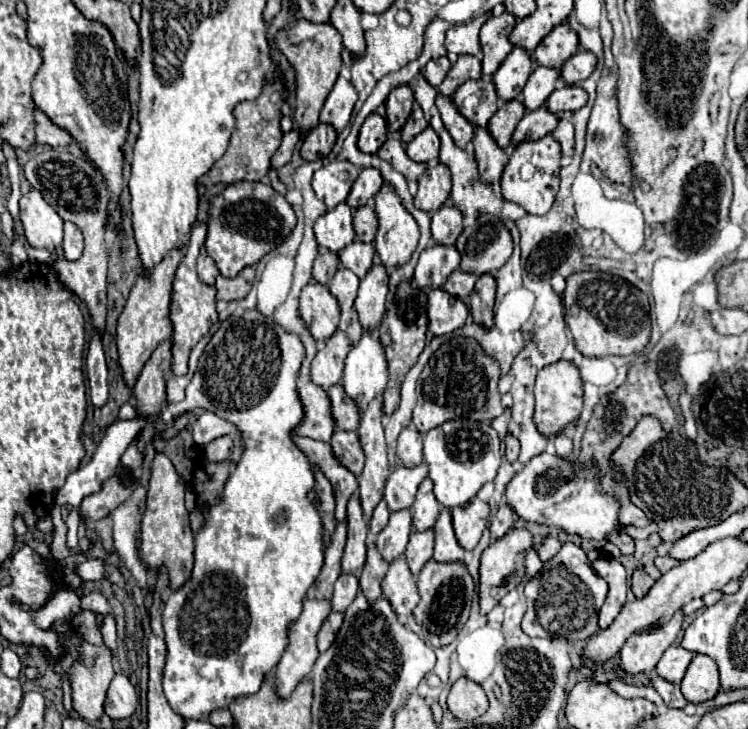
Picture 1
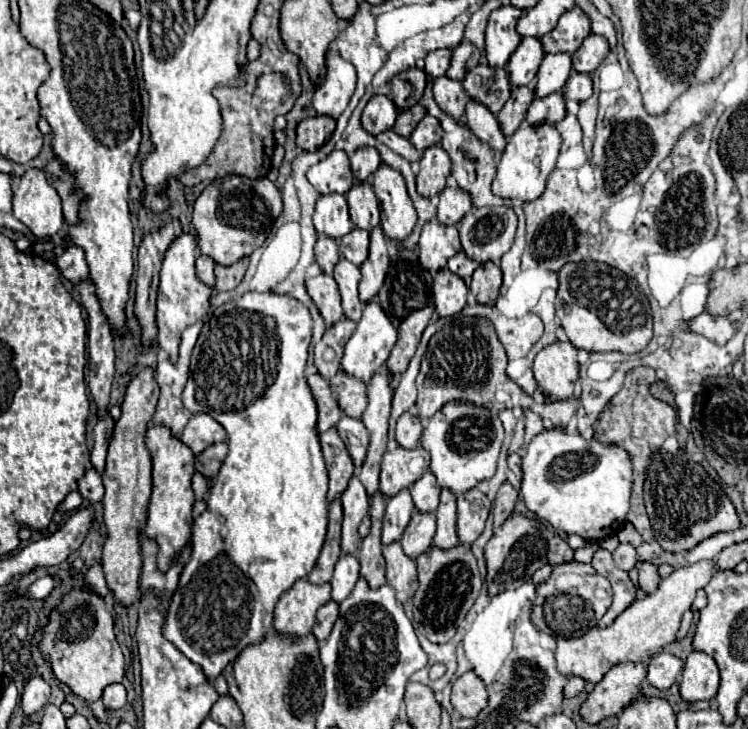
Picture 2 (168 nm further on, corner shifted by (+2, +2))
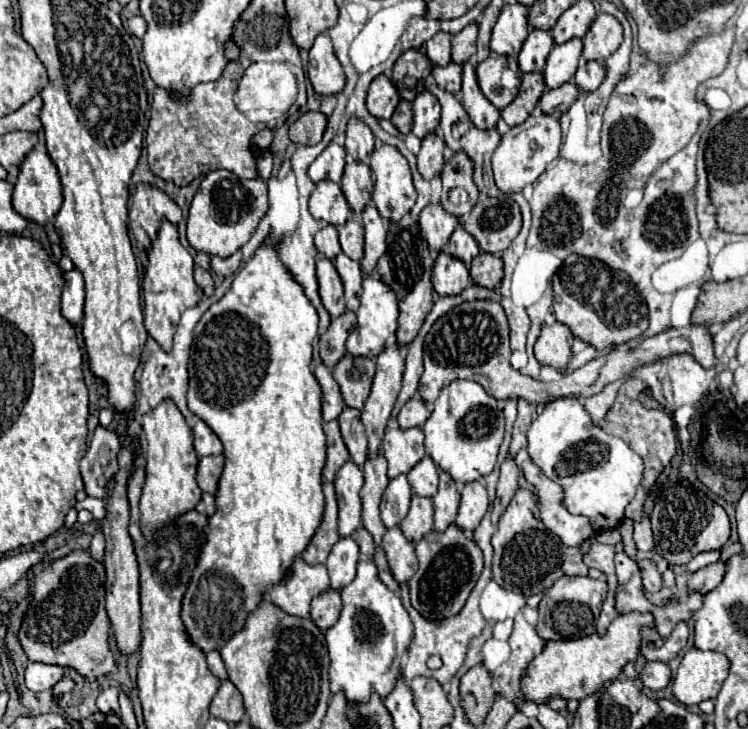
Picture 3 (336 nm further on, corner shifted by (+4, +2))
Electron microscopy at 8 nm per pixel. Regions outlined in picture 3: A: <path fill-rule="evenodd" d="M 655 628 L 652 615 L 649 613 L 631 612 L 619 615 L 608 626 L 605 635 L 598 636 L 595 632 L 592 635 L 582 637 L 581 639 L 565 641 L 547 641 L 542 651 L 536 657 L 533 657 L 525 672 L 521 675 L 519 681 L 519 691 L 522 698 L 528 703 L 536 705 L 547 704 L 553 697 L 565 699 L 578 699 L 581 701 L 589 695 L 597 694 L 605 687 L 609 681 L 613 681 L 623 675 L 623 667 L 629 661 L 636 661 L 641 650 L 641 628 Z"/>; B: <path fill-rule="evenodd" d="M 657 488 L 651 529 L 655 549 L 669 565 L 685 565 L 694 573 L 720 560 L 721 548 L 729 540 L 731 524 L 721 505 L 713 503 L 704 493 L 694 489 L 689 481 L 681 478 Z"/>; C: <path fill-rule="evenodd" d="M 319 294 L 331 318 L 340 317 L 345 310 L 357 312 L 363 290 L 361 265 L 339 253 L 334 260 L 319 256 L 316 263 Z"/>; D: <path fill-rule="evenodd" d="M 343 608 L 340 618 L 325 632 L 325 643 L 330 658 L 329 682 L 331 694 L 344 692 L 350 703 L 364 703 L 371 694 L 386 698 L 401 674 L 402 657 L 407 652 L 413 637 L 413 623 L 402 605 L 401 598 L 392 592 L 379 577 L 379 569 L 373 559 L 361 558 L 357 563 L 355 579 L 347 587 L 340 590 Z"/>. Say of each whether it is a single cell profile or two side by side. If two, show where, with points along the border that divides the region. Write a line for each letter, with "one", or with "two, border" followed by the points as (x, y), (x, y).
A: one
B: two, border (719, 550), (702, 551), (694, 555), (688, 563)
C: two, border (333, 260), (332, 262), (342, 281), (346, 309)
D: one

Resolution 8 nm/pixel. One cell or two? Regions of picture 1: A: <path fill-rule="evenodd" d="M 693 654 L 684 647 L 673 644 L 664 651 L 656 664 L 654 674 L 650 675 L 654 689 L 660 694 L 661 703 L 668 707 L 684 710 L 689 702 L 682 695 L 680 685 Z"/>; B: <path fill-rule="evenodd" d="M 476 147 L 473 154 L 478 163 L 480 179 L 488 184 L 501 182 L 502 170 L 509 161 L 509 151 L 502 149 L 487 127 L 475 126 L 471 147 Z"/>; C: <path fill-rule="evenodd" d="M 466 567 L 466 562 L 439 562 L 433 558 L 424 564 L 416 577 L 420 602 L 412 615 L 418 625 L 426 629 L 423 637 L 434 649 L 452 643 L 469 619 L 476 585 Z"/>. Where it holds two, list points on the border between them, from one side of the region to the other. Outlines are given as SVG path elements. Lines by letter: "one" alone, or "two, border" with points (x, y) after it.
A: two, border (653, 674), (659, 675), (679, 686)
B: one
C: one

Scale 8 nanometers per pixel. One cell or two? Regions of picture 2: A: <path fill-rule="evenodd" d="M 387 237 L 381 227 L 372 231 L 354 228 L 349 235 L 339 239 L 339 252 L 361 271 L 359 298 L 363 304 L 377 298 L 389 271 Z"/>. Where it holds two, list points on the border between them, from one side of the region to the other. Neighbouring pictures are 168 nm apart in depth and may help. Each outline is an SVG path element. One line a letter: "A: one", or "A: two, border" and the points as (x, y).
A: two, border (369, 231), (368, 254), (359, 267)

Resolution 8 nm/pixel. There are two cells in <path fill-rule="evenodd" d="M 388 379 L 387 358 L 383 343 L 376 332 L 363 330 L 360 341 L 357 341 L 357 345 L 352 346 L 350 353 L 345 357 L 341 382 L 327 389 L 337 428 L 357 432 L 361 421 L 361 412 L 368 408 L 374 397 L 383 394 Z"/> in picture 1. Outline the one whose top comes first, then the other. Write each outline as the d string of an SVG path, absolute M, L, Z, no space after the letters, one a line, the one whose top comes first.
M363 330L360 341L345 357L341 384L346 394L359 406L360 412L370 401L383 394L389 373L385 347L376 332Z
M341 382L327 389L327 395L331 401L332 414L335 414L337 428L357 432L361 421L360 408L346 394Z

